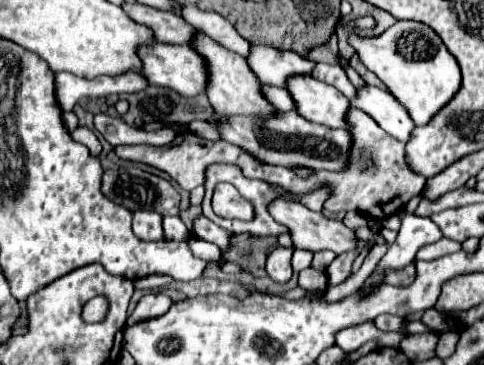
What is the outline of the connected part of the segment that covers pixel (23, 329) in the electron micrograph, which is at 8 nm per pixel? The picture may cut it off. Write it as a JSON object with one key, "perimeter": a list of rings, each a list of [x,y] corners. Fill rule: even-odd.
{"perimeter":[[[20,301],[19,306],[21,309],[21,315],[17,320],[17,323],[13,326],[12,335],[22,335],[27,332],[26,302]]]}

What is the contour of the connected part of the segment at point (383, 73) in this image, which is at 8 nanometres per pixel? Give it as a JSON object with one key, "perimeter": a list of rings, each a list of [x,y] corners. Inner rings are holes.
{"perimeter":[[[395,21],[395,25],[377,37],[359,37],[351,33],[347,41],[361,63],[373,71],[389,93],[411,113],[415,125],[429,123],[429,119],[459,91],[461,71],[457,59],[447,51],[441,37],[423,23]]]}

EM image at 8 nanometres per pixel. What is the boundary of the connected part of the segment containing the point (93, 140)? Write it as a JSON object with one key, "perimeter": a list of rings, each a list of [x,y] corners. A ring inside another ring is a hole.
{"perimeter":[[[77,127],[75,131],[71,131],[71,137],[73,137],[77,143],[83,143],[83,145],[91,151],[91,155],[99,157],[99,153],[101,153],[101,143],[99,143],[99,139],[95,137],[95,133],[93,133],[91,129],[87,129],[87,127]]]}

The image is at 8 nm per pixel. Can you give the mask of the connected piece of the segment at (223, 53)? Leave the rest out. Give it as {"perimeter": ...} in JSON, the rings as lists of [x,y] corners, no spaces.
{"perimeter":[[[199,29],[195,35],[195,43],[191,43],[191,47],[207,59],[209,73],[207,73],[207,91],[205,93],[215,109],[215,115],[213,115],[215,121],[227,119],[231,115],[257,115],[257,117],[267,119],[273,113],[275,107],[263,97],[263,93],[259,89],[261,87],[259,79],[255,77],[255,73],[249,69],[247,61],[239,53],[227,51],[223,45],[215,43],[215,39],[211,39],[209,35],[205,35]]]}

